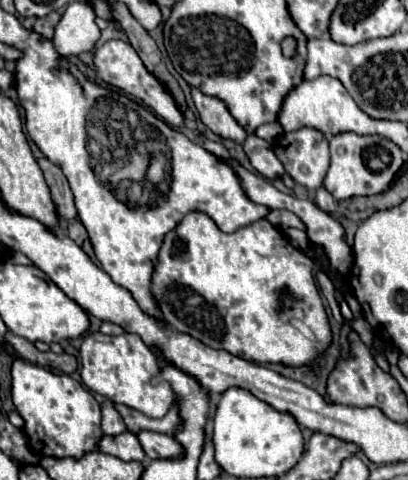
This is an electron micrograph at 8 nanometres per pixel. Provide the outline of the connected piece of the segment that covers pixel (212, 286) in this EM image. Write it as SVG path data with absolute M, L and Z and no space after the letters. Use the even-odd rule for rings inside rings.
M188 213L172 231L164 235L158 261L154 265L150 291L160 315L178 331L184 331L210 347L240 355L246 361L256 361L262 365L284 363L292 367L310 363L330 345L332 333L312 275L314 261L300 249L288 245L290 243L282 231L266 219L240 227L234 233L224 233L206 213ZM296 327L310 327L316 341Z

